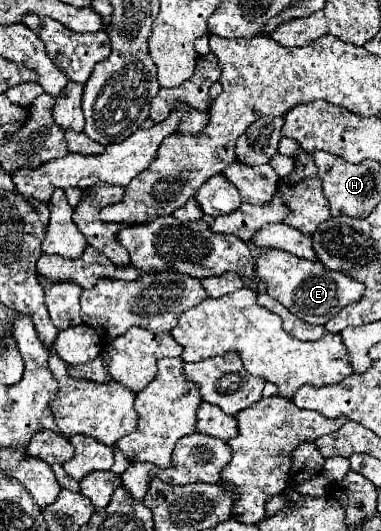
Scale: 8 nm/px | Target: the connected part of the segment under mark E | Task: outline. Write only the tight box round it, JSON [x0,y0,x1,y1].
[256,250,364,326]

